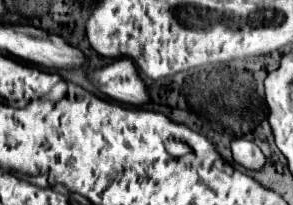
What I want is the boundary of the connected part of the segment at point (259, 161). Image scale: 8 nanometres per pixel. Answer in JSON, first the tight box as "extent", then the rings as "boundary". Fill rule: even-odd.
{"extent":[231,138,265,170],"boundary":[[[235,138],[231,142],[233,161],[249,170],[261,170],[265,164],[263,152],[246,138]]]}

